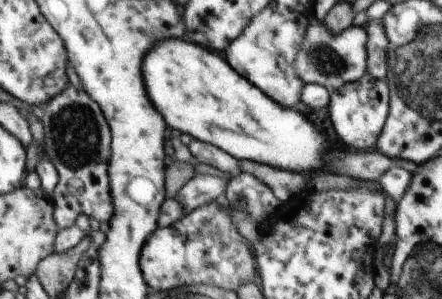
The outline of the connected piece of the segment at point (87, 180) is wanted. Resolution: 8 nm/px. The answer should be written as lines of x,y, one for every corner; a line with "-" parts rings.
69,87
63,95
31,111
45,129
43,155
53,159
55,167
61,171
61,183
53,193
55,221
59,227
75,227
81,215
95,217
99,223
109,223
115,217
113,187
109,175
109,161
113,159
113,129
105,117
103,107
87,91

